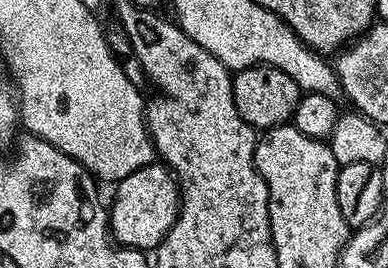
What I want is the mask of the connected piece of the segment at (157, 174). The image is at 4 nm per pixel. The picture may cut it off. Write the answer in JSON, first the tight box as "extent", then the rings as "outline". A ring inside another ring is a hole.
{"extent":[107,162,181,250],"outline":[[[154,162],[128,174],[112,190],[113,205],[110,203],[107,208],[112,239],[122,248],[156,250],[171,230],[181,209],[181,190],[177,186],[177,177],[164,163]]]}

